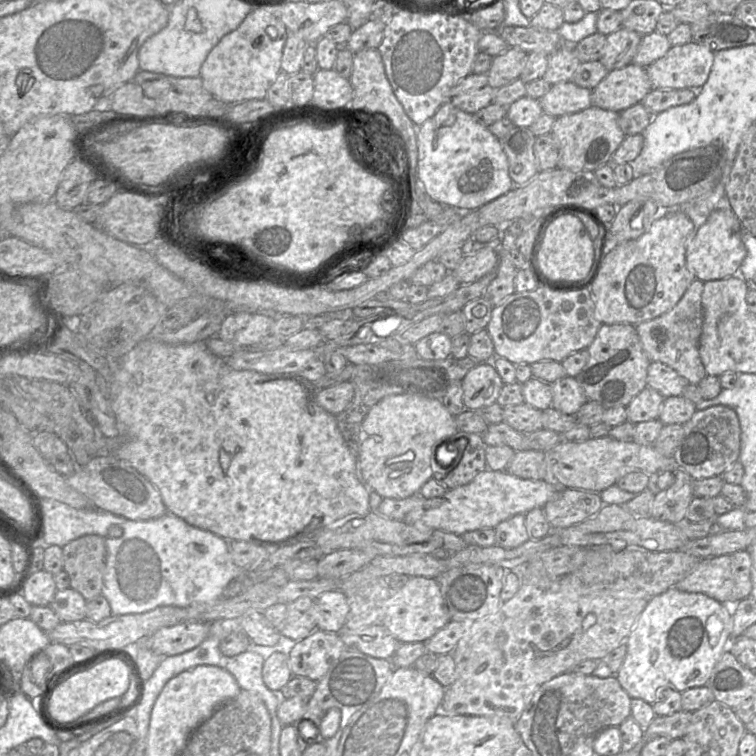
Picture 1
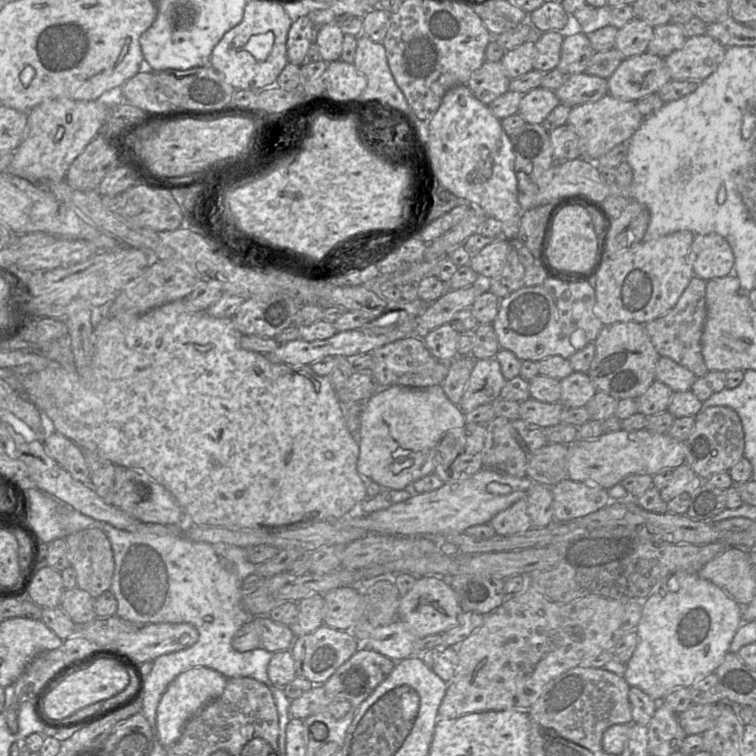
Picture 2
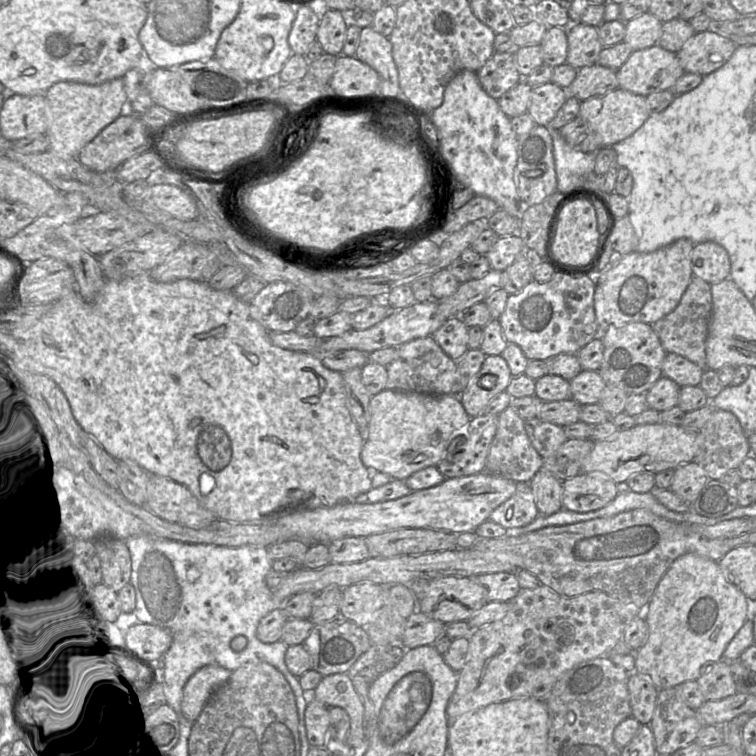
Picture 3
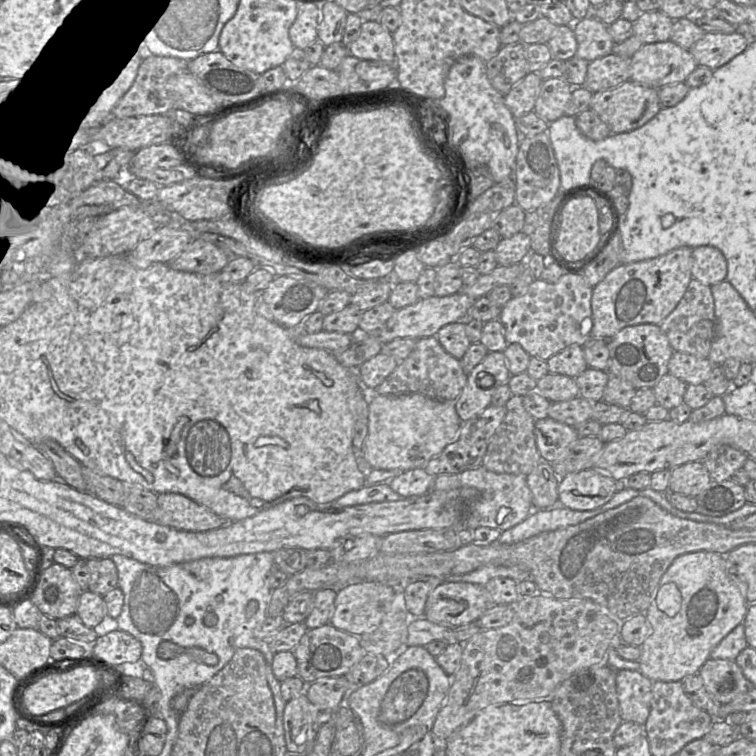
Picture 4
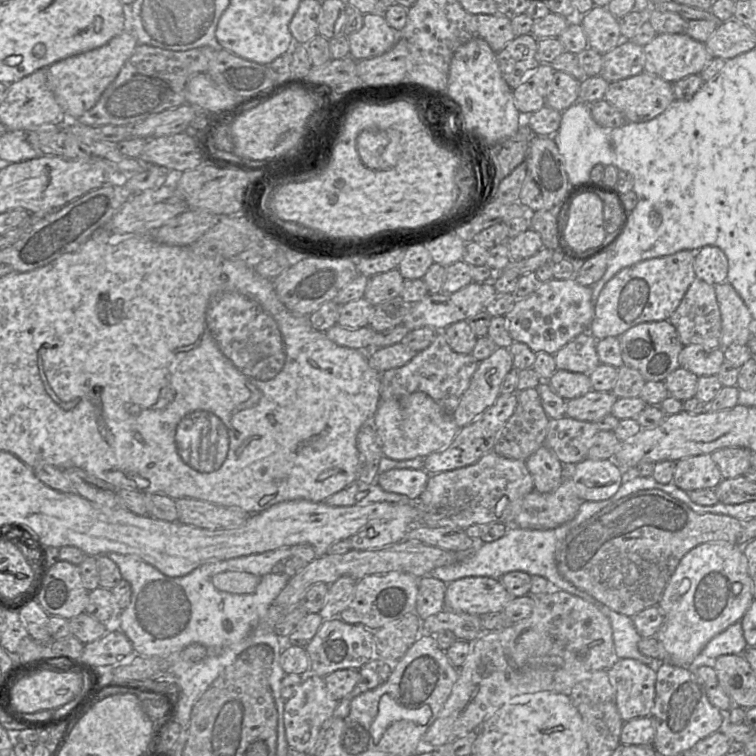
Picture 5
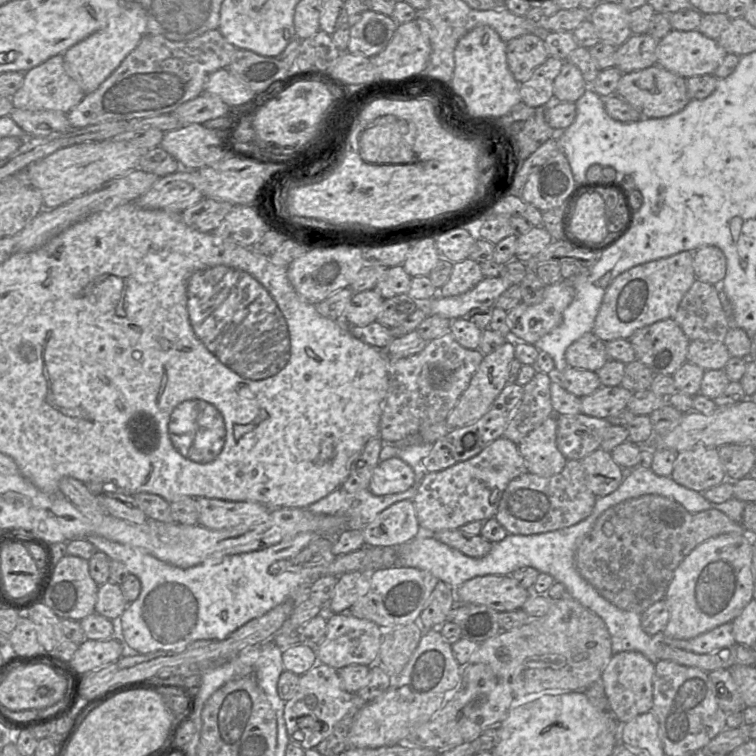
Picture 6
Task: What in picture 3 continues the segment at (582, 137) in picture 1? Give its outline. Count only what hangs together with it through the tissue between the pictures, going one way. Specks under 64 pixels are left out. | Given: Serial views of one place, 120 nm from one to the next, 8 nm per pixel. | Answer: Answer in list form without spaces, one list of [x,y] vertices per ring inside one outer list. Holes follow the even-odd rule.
[[[618,87],[601,96],[581,101],[579,116],[588,123],[597,135],[599,148],[612,145],[631,136],[649,117],[650,111],[646,96]]]

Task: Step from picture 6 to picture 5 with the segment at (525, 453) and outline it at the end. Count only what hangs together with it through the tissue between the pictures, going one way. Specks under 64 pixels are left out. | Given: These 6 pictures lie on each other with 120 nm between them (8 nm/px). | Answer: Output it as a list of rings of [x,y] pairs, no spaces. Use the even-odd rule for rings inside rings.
[[[544,445],[533,453],[525,463],[532,476],[534,490],[537,492],[552,492],[565,478],[564,466]]]

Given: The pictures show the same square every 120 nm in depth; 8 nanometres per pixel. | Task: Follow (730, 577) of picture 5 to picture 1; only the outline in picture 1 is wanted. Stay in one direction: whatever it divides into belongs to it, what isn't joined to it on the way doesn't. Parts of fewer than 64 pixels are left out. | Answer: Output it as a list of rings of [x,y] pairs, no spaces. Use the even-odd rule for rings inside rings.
[[[672,586],[649,597],[646,607],[624,641],[626,655],[615,676],[631,698],[640,698],[650,704],[667,695],[667,690],[683,692],[692,687],[706,685],[714,666],[731,642],[732,629],[732,606],[704,593],[685,592]]]

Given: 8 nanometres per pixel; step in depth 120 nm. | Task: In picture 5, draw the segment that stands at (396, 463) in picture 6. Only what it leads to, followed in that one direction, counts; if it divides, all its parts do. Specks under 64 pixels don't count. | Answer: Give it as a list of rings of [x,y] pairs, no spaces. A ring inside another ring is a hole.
[[[394,468],[378,475],[375,483],[387,492],[418,500],[428,479],[429,474],[423,469]]]

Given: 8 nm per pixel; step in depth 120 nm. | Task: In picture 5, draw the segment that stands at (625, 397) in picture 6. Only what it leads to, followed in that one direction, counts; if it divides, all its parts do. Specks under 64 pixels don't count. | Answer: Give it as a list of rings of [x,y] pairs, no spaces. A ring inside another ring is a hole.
[[[591,390],[580,398],[567,401],[566,416],[576,420],[596,422],[611,414],[617,399],[612,392]]]

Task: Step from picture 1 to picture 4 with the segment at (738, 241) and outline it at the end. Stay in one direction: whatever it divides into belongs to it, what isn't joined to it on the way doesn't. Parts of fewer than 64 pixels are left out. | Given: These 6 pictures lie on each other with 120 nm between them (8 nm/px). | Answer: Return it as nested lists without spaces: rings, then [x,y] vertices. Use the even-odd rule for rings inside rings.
[[[699,246],[692,250],[692,278],[704,285],[712,286],[726,280],[727,260],[713,246]]]

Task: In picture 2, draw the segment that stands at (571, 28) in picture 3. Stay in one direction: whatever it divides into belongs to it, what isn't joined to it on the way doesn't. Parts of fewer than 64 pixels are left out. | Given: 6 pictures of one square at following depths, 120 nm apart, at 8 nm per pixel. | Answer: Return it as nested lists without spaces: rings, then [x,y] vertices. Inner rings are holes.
[[[583,32],[567,35],[556,68],[565,75],[585,72],[594,53],[588,35]]]

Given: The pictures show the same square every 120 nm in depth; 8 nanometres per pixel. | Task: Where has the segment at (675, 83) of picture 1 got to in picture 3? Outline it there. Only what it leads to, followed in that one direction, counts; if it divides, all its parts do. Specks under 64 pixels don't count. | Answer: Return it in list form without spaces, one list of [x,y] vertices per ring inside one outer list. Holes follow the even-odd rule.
[[[706,30],[695,33],[676,54],[686,73],[705,76],[723,66],[736,48],[731,37]]]

